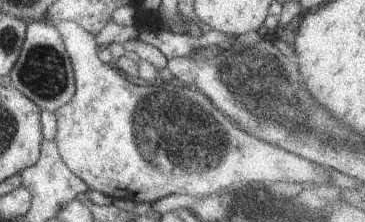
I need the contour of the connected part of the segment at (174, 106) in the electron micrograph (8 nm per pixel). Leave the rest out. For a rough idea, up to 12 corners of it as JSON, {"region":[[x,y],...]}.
{"region":[[54,21],[76,94],[56,147],[87,189],[154,203],[321,186],[196,86],[135,85]]}

